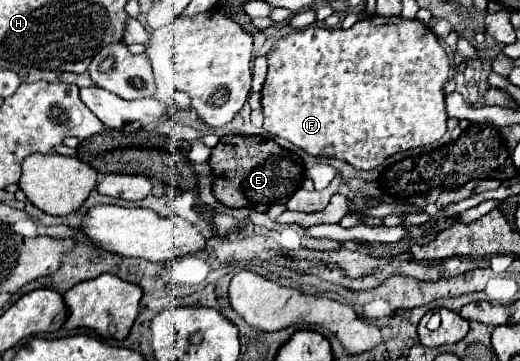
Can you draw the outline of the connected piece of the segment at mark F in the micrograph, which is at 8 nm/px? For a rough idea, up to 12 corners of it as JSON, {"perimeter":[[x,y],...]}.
{"perimeter":[[418,19],[268,53],[264,131],[374,169],[448,131]]}

